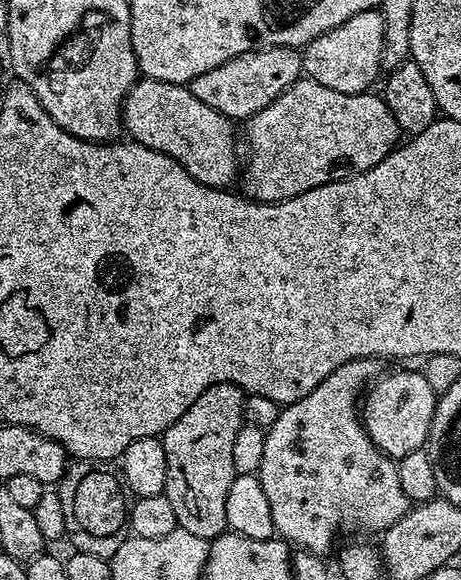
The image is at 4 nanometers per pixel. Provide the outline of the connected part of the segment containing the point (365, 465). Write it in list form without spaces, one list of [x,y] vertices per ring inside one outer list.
[[[378,357],[358,358],[341,364],[341,368],[329,372],[329,376],[325,376],[325,380],[321,380],[321,384],[317,384],[317,388],[313,388],[313,392],[309,392],[309,396],[299,398],[296,402],[286,403],[280,409],[276,422],[266,431],[264,456],[261,458],[257,475],[261,488],[264,489],[265,497],[269,500],[269,508],[272,509],[272,520],[275,525],[274,533],[292,547],[307,550],[310,554],[327,556],[327,553],[335,546],[335,537],[338,536],[339,530],[344,530],[347,534],[353,533],[354,530],[376,530],[376,532],[382,532],[393,524],[397,524],[397,520],[401,520],[401,516],[405,516],[408,512],[409,503],[405,492],[401,490],[401,480],[399,479],[399,468],[396,459],[391,458],[371,439],[370,435],[367,434],[366,425],[361,421],[361,399],[364,397],[368,387],[380,377],[381,369],[379,370],[379,364],[381,362]]]

